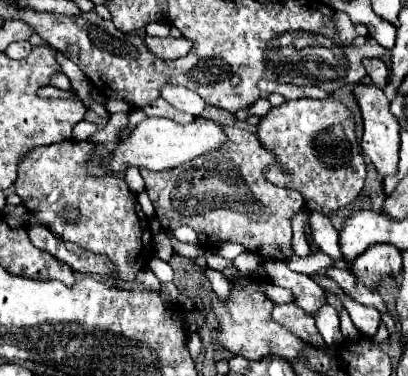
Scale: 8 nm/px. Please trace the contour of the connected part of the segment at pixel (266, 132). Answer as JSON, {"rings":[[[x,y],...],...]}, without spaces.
{"rings":[[[300,98],[270,108],[256,126],[260,146],[274,154],[274,162],[264,168],[266,178],[282,188],[298,190],[308,212],[316,210],[326,216],[348,206],[362,190],[366,164],[358,150],[354,120],[346,106],[336,98],[312,100]]]}

